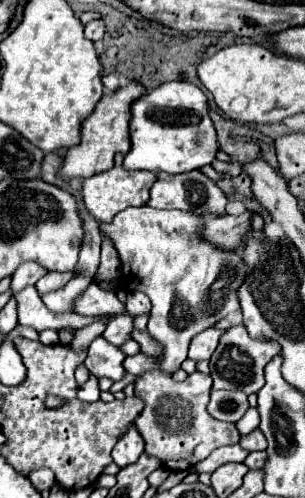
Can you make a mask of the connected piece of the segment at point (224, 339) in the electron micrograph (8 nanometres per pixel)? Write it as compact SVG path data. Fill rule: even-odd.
M243 324L231 326L223 332L217 350L211 356L211 376L213 376L213 390L219 388L237 388L245 394L259 392L263 388L263 368L265 364L281 352L281 346L275 340L253 340L249 332L245 332Z

